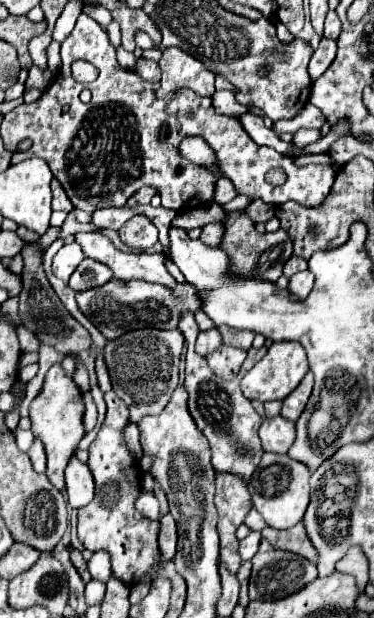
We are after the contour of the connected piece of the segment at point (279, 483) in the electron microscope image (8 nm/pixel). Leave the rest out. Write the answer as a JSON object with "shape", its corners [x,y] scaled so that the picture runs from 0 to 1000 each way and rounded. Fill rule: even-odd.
{"shape":[[[703,733],[703,743],[687,762],[666,775],[666,798],[682,824],[703,833],[709,846],[730,856],[778,856],[810,840],[810,830],[826,817],[826,759],[783,746],[773,736]]]}

